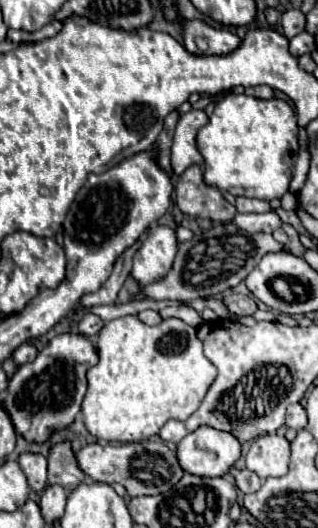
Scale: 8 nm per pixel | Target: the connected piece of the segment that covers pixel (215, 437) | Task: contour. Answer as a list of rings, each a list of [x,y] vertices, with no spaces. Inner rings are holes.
[[[198,427],[178,443],[182,469],[198,477],[224,477],[240,457],[240,443],[232,433]]]

